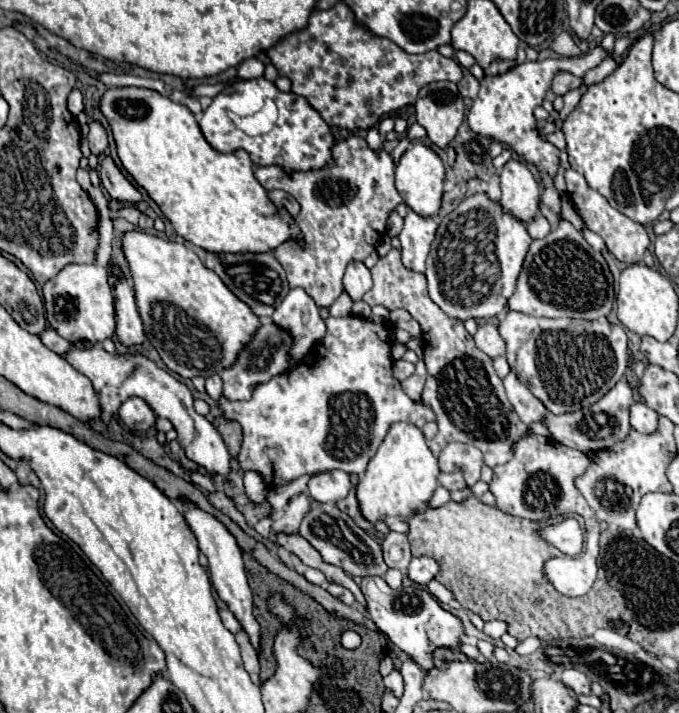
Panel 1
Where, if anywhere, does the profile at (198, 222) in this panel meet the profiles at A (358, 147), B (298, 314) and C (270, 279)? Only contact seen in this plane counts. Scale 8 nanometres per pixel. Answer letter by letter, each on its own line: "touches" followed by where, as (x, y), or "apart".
A: touches (290, 238)
B: apart
C: touches (238, 252)

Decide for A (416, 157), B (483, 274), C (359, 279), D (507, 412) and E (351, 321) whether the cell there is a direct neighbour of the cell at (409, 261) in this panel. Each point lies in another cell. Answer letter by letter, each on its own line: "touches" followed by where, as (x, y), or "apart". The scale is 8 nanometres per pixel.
A: touches (420, 214)
B: touches (430, 246)
C: apart
D: touches (406, 266)
E: apart

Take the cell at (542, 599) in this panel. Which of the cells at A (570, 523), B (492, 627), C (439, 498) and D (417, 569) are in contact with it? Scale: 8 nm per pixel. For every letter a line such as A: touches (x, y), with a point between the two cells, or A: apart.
A: touches (548, 542)
B: touches (499, 620)
C: touches (438, 506)
D: touches (433, 558)

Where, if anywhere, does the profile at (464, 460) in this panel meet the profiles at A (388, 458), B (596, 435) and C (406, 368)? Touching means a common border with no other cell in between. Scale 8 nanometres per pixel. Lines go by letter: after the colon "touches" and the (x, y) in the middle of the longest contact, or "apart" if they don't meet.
A: touches (438, 464)
B: apart
C: apart

